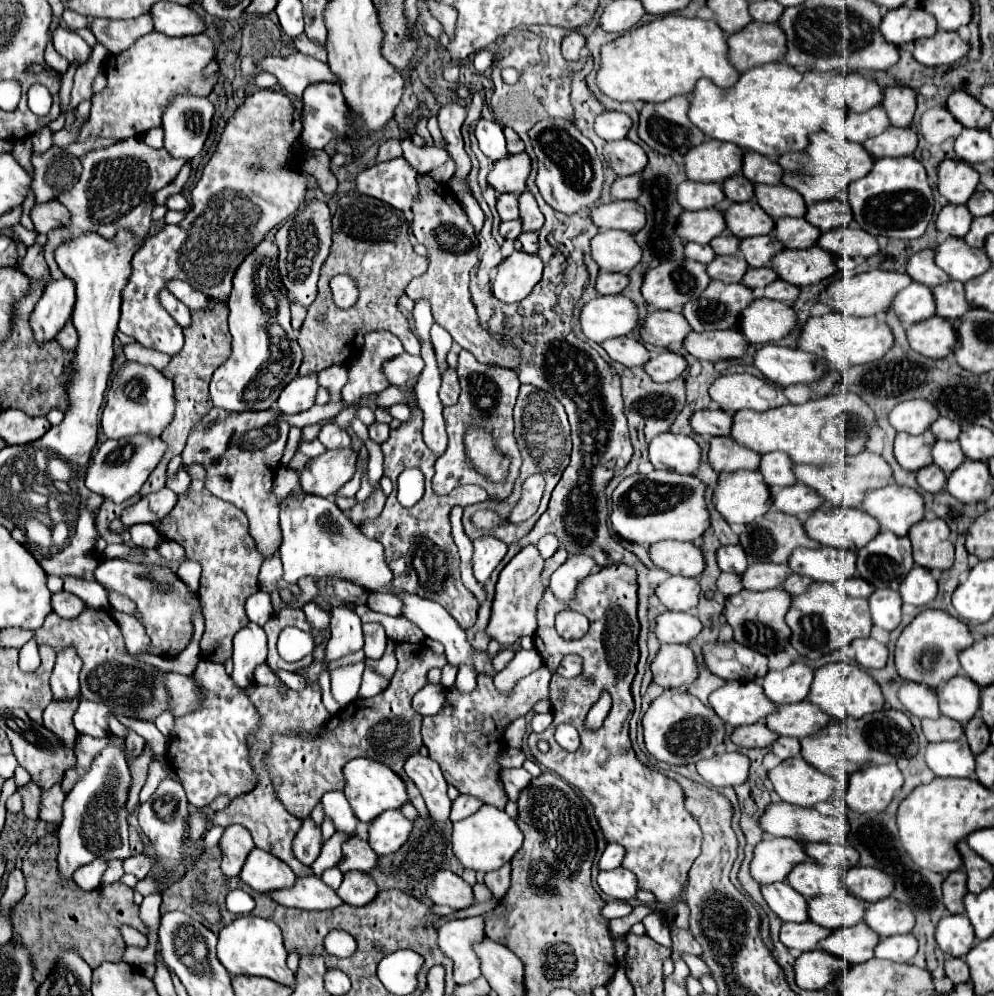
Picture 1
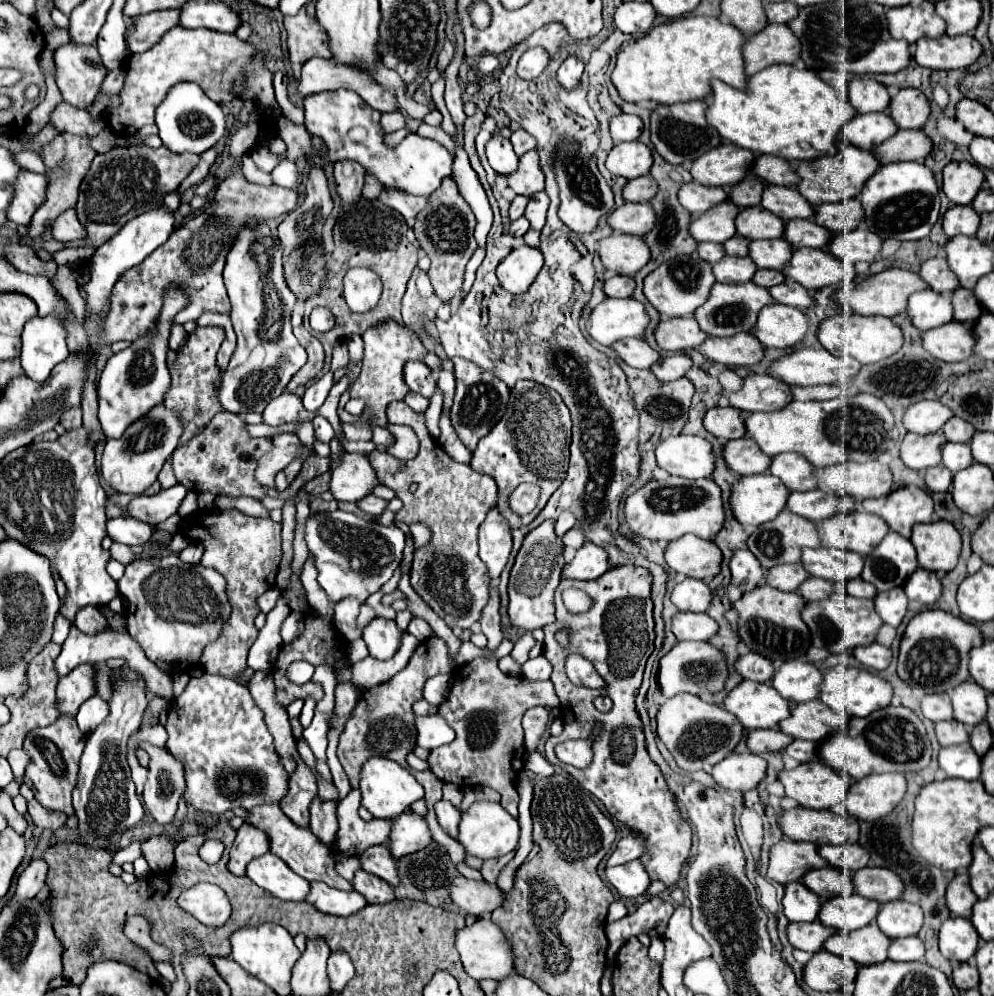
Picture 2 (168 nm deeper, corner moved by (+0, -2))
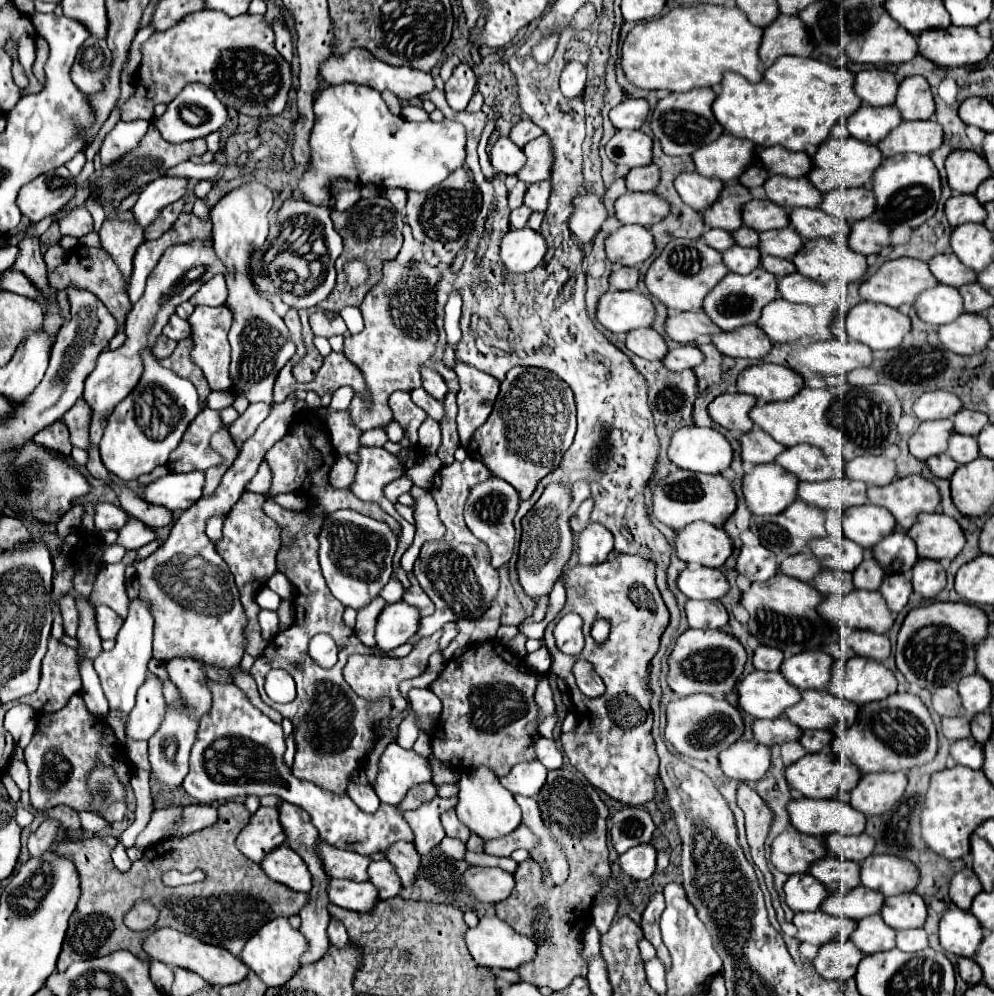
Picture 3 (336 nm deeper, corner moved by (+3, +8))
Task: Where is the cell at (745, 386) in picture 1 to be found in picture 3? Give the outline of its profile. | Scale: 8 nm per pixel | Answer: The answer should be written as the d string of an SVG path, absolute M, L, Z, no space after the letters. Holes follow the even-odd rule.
M756 364L756 366L746 368L738 376L738 392L752 394L752 396L756 396L760 400L766 400L766 402L772 402L772 400L790 400L802 388L804 388L804 378L798 372L794 372L792 368L778 366L778 364Z

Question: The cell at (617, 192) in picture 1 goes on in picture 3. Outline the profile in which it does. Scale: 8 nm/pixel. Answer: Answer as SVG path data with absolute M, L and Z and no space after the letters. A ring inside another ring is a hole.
M656 164L632 168L626 176L626 186L632 192L652 192L660 182L660 168Z

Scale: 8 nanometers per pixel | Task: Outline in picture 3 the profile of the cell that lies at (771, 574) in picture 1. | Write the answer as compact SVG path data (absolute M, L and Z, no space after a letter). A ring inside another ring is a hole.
M810 550L806 552L800 552L796 556L788 556L782 560L780 564L780 570L792 578L798 578L798 580L804 580L804 582L810 582L820 570L820 562L816 560L814 554L810 554Z

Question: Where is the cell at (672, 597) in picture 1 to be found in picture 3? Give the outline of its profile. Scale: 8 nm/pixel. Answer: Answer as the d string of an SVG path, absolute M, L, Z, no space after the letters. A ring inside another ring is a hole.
M686 568L678 576L678 588L688 596L696 600L720 600L728 594L730 584L726 576L718 568Z

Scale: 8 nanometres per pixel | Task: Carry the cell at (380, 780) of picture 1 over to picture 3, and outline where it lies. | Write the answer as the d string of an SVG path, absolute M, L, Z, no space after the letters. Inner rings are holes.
M394 742L386 748L386 752L380 758L380 772L374 790L380 802L396 806L398 802L404 800L406 790L430 780L432 780L430 760L416 754L414 750L404 750Z

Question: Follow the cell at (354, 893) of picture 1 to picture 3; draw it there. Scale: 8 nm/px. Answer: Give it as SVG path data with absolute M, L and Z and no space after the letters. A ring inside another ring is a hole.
M388 860L382 862L372 862L368 866L368 874L370 874L370 882L380 890L380 898L392 898L398 896L402 890L402 882L394 870L394 866Z

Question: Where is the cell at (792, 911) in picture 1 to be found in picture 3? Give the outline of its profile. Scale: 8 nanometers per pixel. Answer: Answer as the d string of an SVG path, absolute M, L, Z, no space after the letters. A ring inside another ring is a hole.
M808 872L792 874L784 884L784 892L786 892L786 904L794 912L814 912L828 896L828 890L824 888L824 884L820 884Z

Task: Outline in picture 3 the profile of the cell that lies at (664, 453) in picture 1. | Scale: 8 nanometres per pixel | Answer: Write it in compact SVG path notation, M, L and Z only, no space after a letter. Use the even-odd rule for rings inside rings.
M688 426L674 432L668 456L684 470L722 474L732 464L732 446L718 430Z

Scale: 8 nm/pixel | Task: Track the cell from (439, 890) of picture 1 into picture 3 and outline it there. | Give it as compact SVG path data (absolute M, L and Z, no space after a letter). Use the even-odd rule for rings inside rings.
M472 866L464 874L466 886L472 896L480 902L502 902L510 896L514 888L514 874L504 872L502 868L480 868Z

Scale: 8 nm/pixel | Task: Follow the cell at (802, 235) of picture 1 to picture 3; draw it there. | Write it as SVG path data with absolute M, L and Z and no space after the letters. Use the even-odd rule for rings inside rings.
M796 208L790 212L790 226L804 238L804 240L812 240L812 238L834 238L836 234L846 234L846 240L848 240L848 234L850 234L850 224L834 218L834 216L828 216L826 212L822 212L820 208Z

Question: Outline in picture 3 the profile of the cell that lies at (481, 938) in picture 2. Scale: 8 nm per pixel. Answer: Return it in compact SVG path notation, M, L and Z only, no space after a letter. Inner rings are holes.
M496 916L480 918L478 926L466 932L466 946L486 968L518 968L536 956L536 944Z

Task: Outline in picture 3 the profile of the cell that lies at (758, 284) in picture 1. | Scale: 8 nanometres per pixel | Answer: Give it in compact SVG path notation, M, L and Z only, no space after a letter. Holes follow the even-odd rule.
M764 256L762 258L762 268L768 270L768 272L772 272L776 278L784 278L784 276L796 272L796 266L790 260L776 258L776 256Z

